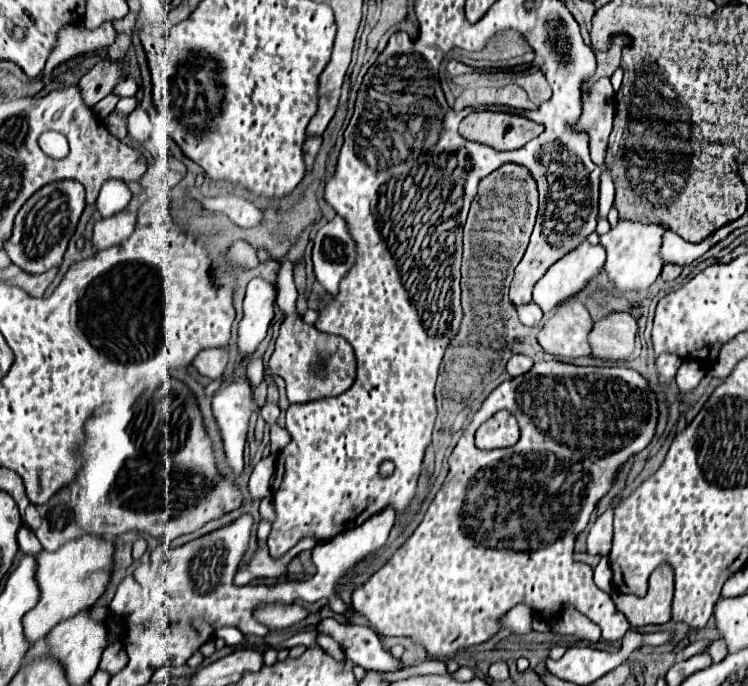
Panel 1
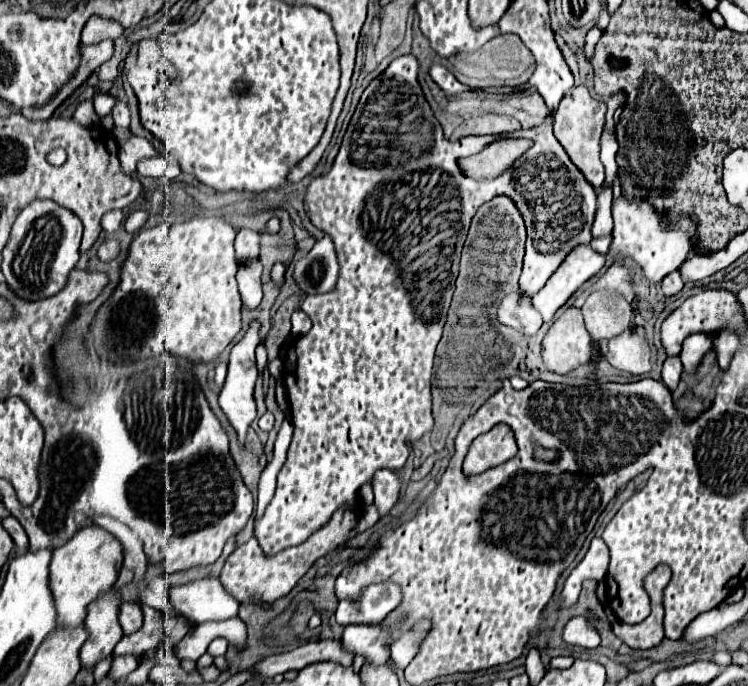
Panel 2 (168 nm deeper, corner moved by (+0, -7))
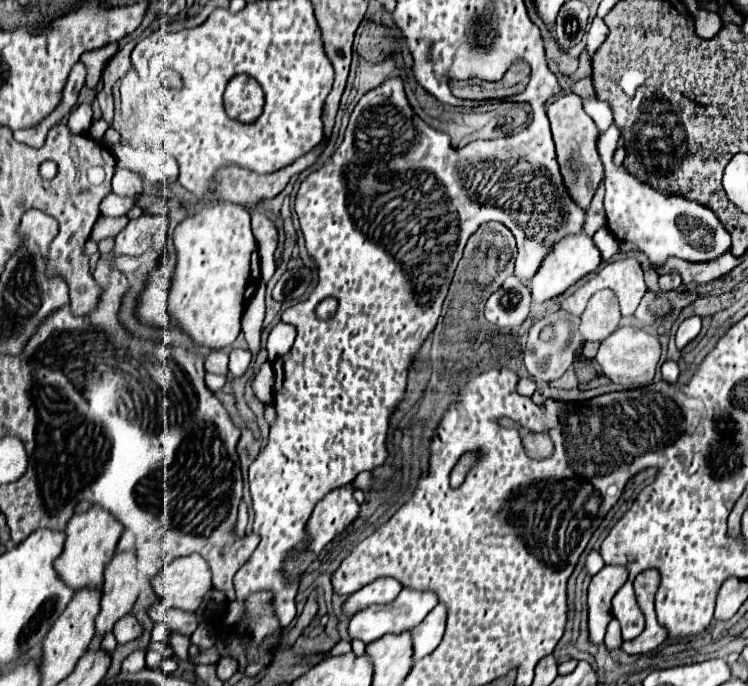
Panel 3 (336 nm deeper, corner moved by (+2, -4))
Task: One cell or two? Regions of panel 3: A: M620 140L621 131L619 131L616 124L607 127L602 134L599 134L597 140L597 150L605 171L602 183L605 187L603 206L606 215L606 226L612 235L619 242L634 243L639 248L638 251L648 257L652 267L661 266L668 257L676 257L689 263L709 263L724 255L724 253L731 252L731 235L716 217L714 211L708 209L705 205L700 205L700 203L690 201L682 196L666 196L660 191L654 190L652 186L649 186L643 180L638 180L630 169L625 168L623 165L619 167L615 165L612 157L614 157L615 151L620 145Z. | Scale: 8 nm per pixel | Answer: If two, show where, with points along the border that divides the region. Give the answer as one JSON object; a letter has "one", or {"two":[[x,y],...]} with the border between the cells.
{"A":"one"}

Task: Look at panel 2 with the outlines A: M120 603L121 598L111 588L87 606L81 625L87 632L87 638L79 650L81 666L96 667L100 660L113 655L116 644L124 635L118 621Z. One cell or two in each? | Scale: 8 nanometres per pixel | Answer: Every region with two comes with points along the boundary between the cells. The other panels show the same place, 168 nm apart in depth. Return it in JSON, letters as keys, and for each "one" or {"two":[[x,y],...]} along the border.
{"A":"one"}

